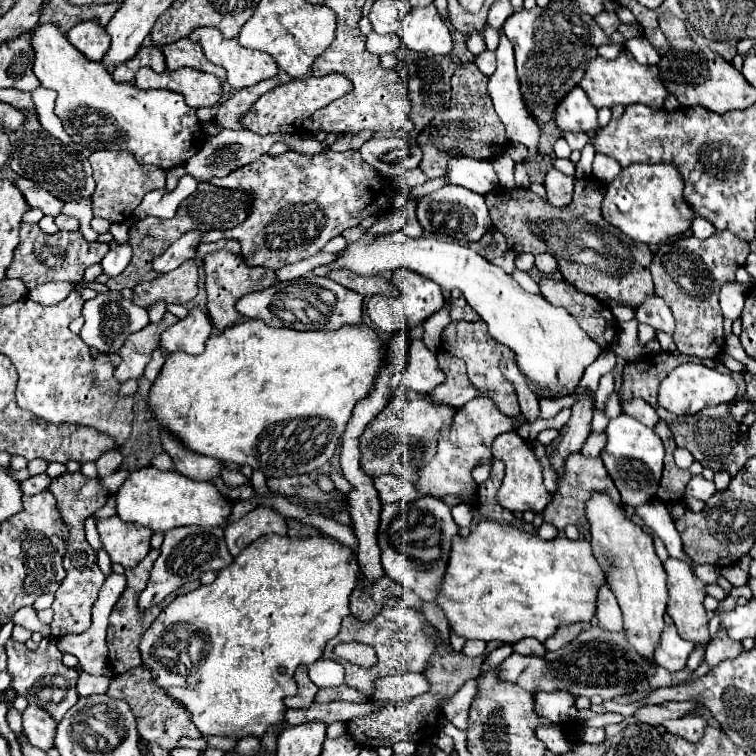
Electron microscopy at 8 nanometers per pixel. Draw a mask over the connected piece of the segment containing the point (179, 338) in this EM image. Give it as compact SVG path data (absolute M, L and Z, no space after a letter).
M192 307L188 317L178 321L176 325L168 327L162 333L160 345L166 353L172 351L184 351L190 355L198 355L204 351L204 345L212 333L212 323L206 311Z

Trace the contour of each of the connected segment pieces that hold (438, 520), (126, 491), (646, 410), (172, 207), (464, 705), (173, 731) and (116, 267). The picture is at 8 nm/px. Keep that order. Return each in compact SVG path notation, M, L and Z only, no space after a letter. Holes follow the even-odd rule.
M420 497L410 503L382 503L378 547L382 551L384 573L396 579L404 589L412 589L420 599L434 601L446 569L450 539L456 533L458 525L450 515L450 507L440 499ZM388 539L396 539L396 545Z
M152 465L132 469L114 493L114 499L116 515L122 521L150 527L154 533L166 533L168 529L182 525L224 527L224 521L232 509L232 503L226 501L212 483L192 481L176 471L160 471Z
M630 399L630 403L622 403L622 411L648 427L654 427L658 423L658 413L642 399Z
M189 174L184 175L178 181L174 191L166 189L156 189L150 191L142 203L134 209L136 219L144 217L158 217L158 219L170 219L176 215L178 205L184 201L198 187L198 181L194 181Z
M470 679L470 683L464 683L456 691L456 695L452 695L452 699L446 699L446 703L442 703L442 711L446 719L464 733L468 731L468 711L476 695L476 687L478 687L478 679Z
M142 665L134 667L132 671L112 677L112 683L110 683L106 695L114 697L114 699L122 699L130 705L130 709L136 717L136 723L138 723L138 733L142 739L146 739L146 743L154 743L154 745L170 751L176 747L176 741L180 737L192 737L192 739L202 737L200 731L190 723L190 717L184 711L184 707L178 701L170 699L160 687L156 687L150 671Z
M126 241L126 243L118 245L118 247L112 247L112 249L104 255L104 259L102 259L104 273L108 273L110 277L120 275L120 273L126 269L126 265L130 263L130 259L132 259L130 241Z

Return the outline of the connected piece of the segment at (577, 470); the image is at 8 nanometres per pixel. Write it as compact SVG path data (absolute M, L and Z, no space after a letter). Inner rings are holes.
M574 453L570 455L566 461L564 461L564 467L562 467L562 475L558 477L558 491L554 493L554 499L552 499L552 505L548 509L552 509L552 515L554 517L544 517L544 523L550 523L554 525L560 533L564 533L564 529L568 525L574 525L578 527L580 535L586 535L590 531L590 523L586 519L586 501L590 499L590 495L594 493L606 493L614 503L620 503L620 493L618 489L614 487L610 475L606 473L604 469L604 463L600 457L596 459L588 459L580 453ZM564 515L564 517L560 517ZM582 515L582 517L580 517Z

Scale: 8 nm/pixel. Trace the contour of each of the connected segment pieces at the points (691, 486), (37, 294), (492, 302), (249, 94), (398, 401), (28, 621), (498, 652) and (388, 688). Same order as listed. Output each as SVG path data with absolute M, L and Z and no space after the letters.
M696 475L696 477L690 479L690 483L688 483L686 491L684 491L684 497L686 497L686 499L694 497L694 499L700 499L700 501L706 501L706 499L710 499L714 493L716 493L714 483L712 483L712 481L706 481L702 475Z
M44 283L42 287L36 287L34 291L28 291L28 299L44 305L54 305L72 291L74 287L70 283Z
M404 231L382 233L382 235L364 235L354 243L346 243L342 251L336 253L336 259L328 265L316 267L314 275L326 275L330 269L350 269L358 275L384 275L400 267L408 267L434 283L444 291L458 289L468 305L486 321L488 333L510 347L516 353L518 367L542 389L542 397L564 397L572 395L584 369L598 359L602 347L594 343L585 331L579 328L575 320L563 307L554 307L542 299L524 291L510 275L506 275L498 265L486 261L482 255L472 251L466 245L454 241L442 241L436 237L416 237L410 239Z
M274 77L274 79L268 79L268 81L260 81L252 87L240 89L232 97L228 97L224 103L220 103L214 121L222 129L246 129L246 127L242 127L242 117L250 111L250 105L254 101L258 101L266 91L274 89L276 85L280 85L280 81Z
M402 385L394 393L392 401L374 417L374 421L366 427L364 435L360 437L362 469L370 477L392 473L392 475L404 477L404 479L414 477L414 481L416 481L418 467L422 467L426 461L430 461L430 457L436 451L434 443L438 439L438 431L442 427L452 425L454 411L456 409L450 405L434 405L428 401L426 395L416 393L416 391L408 389L406 385Z
M33 606L22 607L17 611L17 621L16 613L12 618L14 625L20 625L28 630L39 632L44 638L51 636L51 629L49 625L44 625L39 622L36 611Z
M502 645L502 647L494 649L494 651L488 655L488 663L490 663L492 667L496 667L496 665L500 665L510 653L512 653L512 645Z
M402 673L394 677L382 677L376 681L374 699L388 703L406 703L412 697L430 691L430 683L422 673Z

